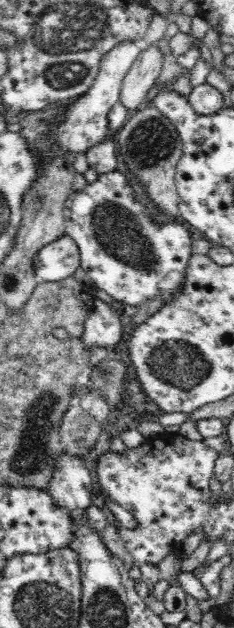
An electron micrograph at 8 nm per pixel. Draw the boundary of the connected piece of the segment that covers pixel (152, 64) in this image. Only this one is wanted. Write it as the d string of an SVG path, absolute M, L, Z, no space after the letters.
M155 44L143 46L122 81L119 100L127 110L145 106L145 97L160 75L164 56Z

